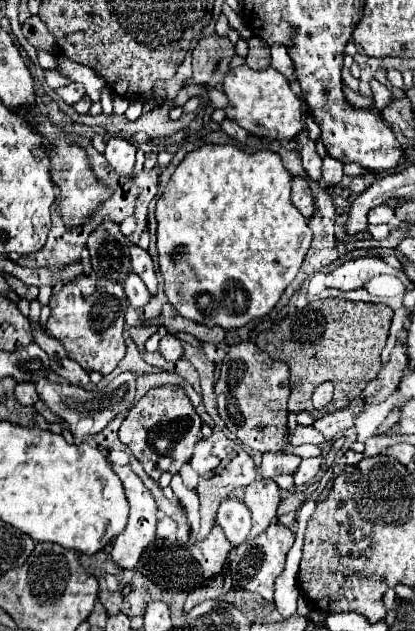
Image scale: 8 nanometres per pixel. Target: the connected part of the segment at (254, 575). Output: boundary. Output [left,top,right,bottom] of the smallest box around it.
[229,523,295,601]

